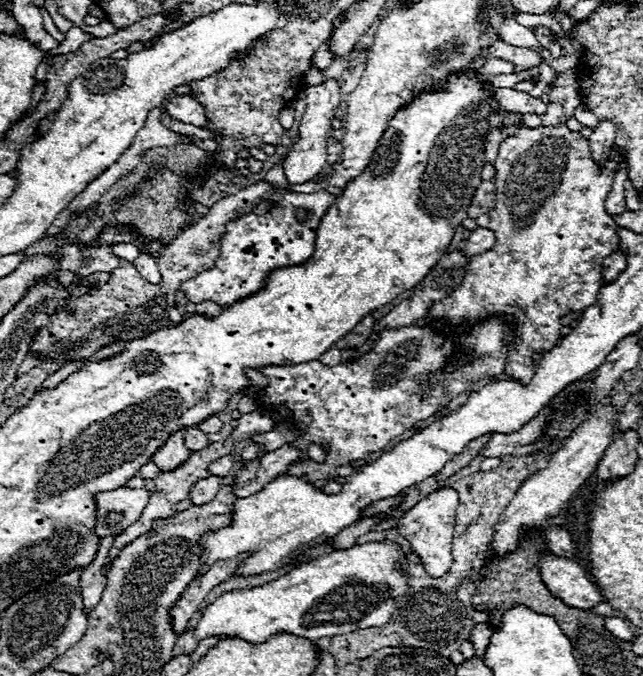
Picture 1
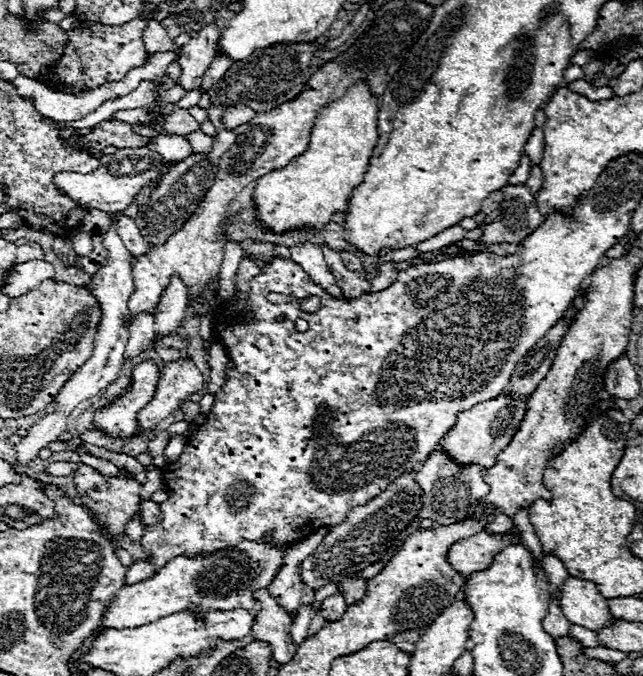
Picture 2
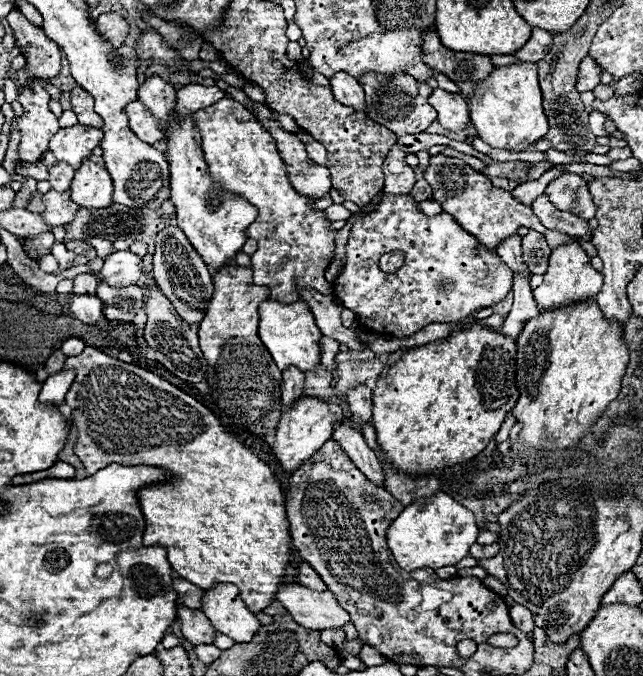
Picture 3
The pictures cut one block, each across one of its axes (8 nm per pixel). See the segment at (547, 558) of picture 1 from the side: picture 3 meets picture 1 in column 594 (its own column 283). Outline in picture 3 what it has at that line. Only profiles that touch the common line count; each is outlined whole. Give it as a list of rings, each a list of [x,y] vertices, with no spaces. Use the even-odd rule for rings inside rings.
[[[284,584],[276,600],[304,628],[330,630],[350,624],[350,614],[336,602],[332,592],[314,592],[300,584]]]

